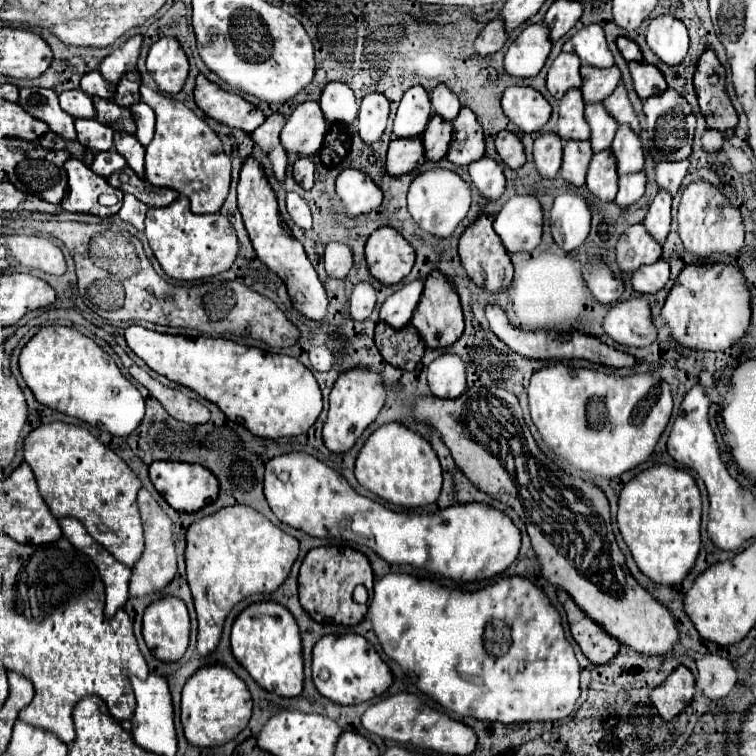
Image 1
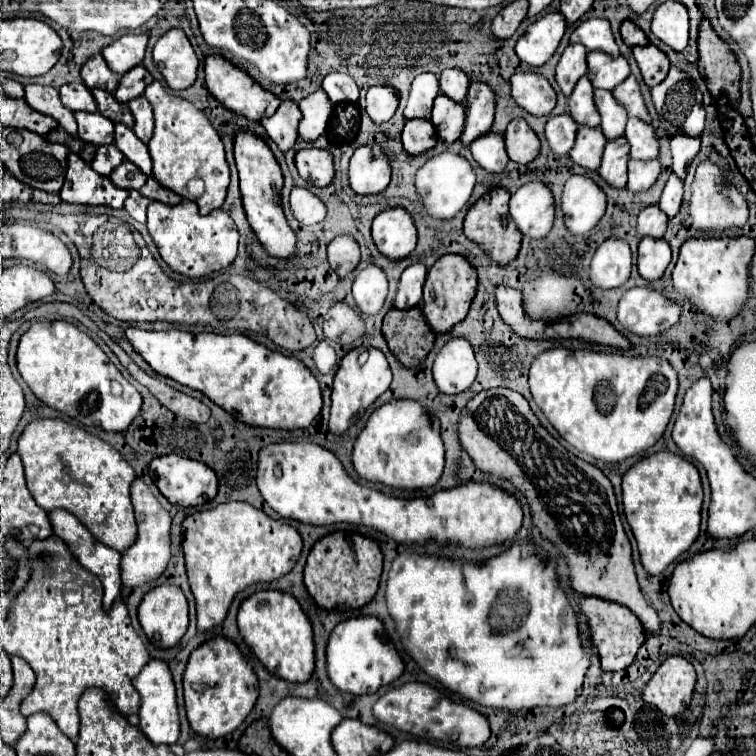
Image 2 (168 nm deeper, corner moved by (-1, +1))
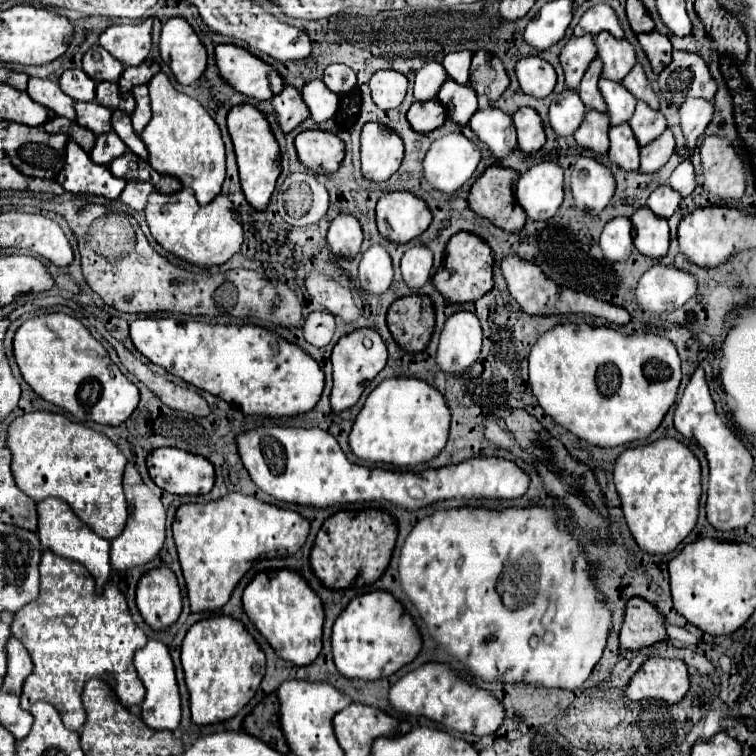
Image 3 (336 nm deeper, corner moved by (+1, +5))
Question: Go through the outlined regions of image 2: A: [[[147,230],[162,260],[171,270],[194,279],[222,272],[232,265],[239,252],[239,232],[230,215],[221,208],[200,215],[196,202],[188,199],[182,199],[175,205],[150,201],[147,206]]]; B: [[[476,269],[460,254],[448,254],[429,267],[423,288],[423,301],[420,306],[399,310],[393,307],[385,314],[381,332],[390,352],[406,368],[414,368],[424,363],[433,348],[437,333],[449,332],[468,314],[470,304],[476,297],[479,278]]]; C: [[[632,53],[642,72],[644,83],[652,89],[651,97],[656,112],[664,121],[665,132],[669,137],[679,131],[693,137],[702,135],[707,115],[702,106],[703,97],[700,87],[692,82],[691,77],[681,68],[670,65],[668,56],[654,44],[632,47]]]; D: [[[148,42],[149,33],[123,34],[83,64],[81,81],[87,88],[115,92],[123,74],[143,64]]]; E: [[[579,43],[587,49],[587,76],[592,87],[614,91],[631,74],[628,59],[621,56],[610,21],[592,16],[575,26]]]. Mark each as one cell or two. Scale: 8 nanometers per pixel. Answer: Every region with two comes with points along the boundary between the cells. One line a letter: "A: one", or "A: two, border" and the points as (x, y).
A: one
B: two, border (420, 306), (424, 318), (436, 333)
C: two, border (671, 65), (665, 77), (651, 88)
D: two, border (101, 52), (106, 64), (120, 77)
E: two, border (587, 51), (601, 49), (614, 57), (620, 55)

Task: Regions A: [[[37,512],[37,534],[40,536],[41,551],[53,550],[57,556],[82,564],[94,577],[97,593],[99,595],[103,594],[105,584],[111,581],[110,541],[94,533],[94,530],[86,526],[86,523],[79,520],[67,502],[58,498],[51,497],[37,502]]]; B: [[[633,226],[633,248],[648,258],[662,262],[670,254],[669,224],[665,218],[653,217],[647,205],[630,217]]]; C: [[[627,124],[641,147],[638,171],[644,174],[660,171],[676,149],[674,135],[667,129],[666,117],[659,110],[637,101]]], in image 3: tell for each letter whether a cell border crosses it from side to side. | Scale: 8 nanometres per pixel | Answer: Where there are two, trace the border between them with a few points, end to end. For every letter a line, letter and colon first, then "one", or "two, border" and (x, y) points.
A: one
B: one
C: two, border (667, 129), (655, 140), (641, 147)

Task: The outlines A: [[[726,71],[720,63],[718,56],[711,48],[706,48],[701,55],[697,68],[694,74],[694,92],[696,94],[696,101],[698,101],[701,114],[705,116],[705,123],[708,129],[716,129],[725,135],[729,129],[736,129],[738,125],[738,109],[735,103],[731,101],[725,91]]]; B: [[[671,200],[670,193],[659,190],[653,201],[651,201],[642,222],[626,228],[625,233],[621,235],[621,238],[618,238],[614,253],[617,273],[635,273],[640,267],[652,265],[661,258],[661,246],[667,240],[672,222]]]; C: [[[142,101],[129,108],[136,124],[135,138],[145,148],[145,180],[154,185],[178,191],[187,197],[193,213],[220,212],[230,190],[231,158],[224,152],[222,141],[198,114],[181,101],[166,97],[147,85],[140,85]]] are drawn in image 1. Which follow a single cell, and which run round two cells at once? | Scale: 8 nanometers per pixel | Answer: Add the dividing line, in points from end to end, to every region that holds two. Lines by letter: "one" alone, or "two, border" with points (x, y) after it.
A: one
B: two, border (642, 222), (646, 232), (661, 245)
C: two, border (142, 99), (155, 115), (153, 135), (146, 146)

